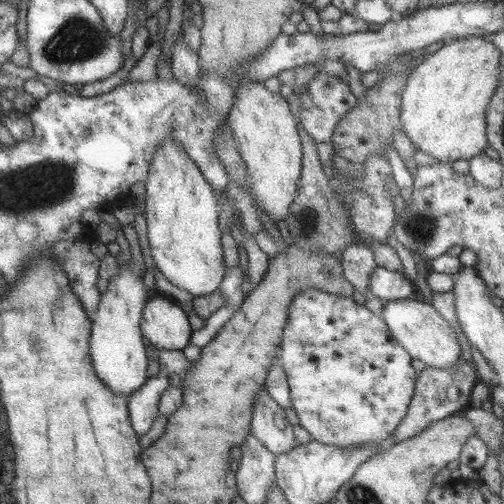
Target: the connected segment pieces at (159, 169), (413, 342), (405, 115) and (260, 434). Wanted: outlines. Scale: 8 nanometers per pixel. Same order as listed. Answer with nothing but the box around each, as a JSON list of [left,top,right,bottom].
[[145,140,227,296],[382,299,463,370],[400,37,500,163],[251,390,296,456]]

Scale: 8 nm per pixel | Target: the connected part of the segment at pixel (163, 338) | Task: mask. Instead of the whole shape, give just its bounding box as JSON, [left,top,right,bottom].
[141,294,192,350]

